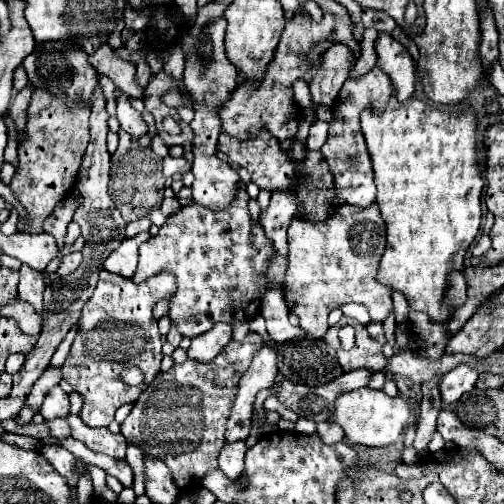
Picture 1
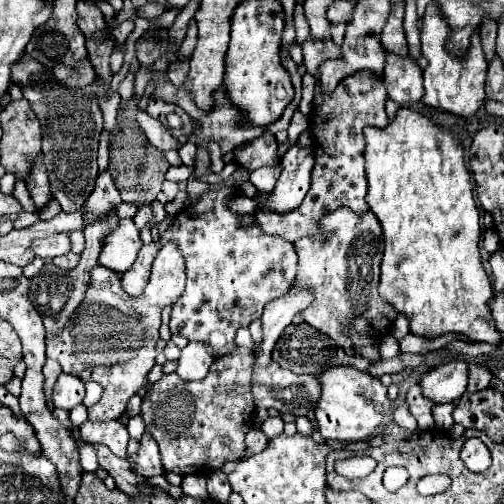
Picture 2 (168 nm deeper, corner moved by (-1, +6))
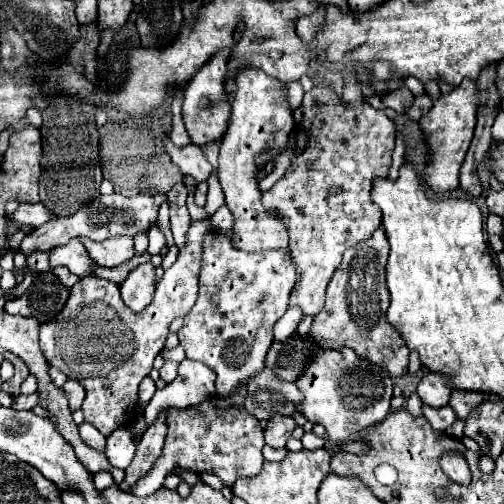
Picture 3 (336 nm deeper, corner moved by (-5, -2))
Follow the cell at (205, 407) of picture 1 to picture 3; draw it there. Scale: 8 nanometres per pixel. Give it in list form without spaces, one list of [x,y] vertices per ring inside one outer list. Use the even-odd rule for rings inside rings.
[[[239,384],[229,396],[217,400],[205,400],[201,404],[189,406],[189,408],[169,408],[167,410],[167,438],[163,446],[163,454],[155,462],[155,468],[139,484],[133,486],[135,496],[149,496],[157,492],[167,474],[173,474],[179,470],[189,470],[195,474],[211,472],[221,478],[225,486],[231,488],[231,484],[241,476],[255,476],[261,472],[263,466],[263,430],[259,426],[259,420],[251,416],[245,408],[247,398],[247,386]]]

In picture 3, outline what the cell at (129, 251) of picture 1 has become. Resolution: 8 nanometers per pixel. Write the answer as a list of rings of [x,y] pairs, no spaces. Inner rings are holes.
[[[115,236],[107,238],[103,242],[93,242],[93,240],[81,240],[89,252],[89,256],[105,268],[115,268],[125,264],[135,256],[133,248],[133,238],[131,236]]]

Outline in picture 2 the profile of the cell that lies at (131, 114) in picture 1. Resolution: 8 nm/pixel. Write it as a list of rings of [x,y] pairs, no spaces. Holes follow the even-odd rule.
[[[137,112],[137,122],[139,122],[139,126],[143,128],[143,132],[145,132],[145,136],[147,136],[147,140],[155,146],[155,148],[159,148],[159,150],[179,150],[181,148],[181,144],[177,142],[177,138],[173,138],[169,132],[167,132],[167,128],[163,128],[163,124],[159,122],[159,120],[155,120],[155,118],[151,118],[147,112]]]

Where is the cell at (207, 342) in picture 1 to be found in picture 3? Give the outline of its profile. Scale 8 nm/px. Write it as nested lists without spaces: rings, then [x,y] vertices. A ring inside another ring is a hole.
[[[185,358],[179,364],[179,376],[167,384],[167,388],[157,390],[151,402],[144,409],[147,426],[151,426],[163,408],[187,408],[215,396],[215,372],[203,362]]]

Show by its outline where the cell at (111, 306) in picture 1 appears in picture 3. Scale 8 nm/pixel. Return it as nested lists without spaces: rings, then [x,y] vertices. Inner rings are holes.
[[[199,220],[189,226],[185,246],[179,248],[175,264],[167,268],[163,278],[157,282],[155,298],[143,312],[127,310],[115,282],[87,276],[71,288],[63,314],[57,316],[63,320],[41,324],[41,350],[47,362],[87,390],[81,406],[85,422],[93,424],[103,436],[109,436],[117,428],[133,422],[137,388],[153,370],[153,358],[165,346],[171,320],[185,316],[195,304],[201,244],[209,230],[209,220]]]

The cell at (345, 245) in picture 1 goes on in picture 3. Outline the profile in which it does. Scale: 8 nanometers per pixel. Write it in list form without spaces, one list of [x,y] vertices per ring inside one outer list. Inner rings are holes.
[[[377,228],[369,240],[359,242],[355,250],[347,250],[327,286],[325,308],[313,318],[309,334],[317,344],[323,344],[323,348],[339,350],[349,346],[359,358],[371,360],[371,364],[385,368],[391,378],[397,378],[407,372],[409,348],[399,330],[385,318],[389,304],[389,292],[385,284],[387,256],[389,244],[383,228]]]

